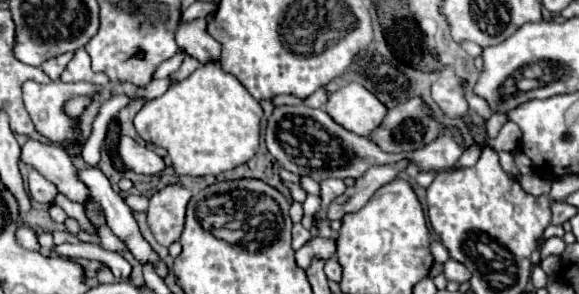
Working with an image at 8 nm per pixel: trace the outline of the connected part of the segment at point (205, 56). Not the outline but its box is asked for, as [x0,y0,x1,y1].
[176,18,222,64]

